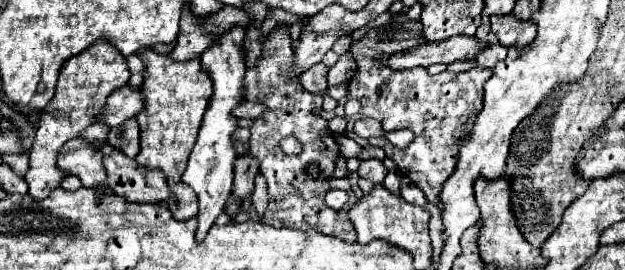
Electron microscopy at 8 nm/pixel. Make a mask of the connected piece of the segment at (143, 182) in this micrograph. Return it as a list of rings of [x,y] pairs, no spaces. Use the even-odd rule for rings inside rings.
[[[92,142],[104,154],[104,168],[108,172],[106,186],[114,190],[114,194],[124,196],[130,202],[162,202],[170,200],[172,192],[166,186],[162,172],[146,170],[138,166],[132,158],[126,158],[118,148],[114,150],[110,144]]]

